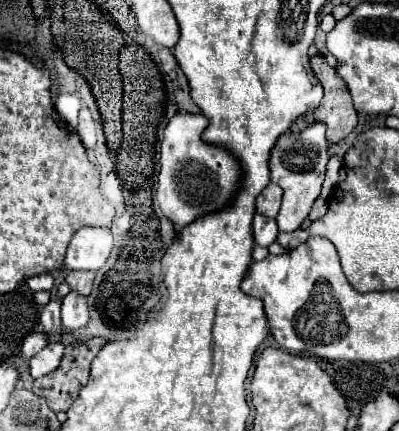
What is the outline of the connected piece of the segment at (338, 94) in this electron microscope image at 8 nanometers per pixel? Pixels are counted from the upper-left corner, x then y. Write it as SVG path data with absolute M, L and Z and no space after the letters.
M318 54L310 58L310 66L324 86L324 100L320 108L316 112L310 112L306 118L322 122L326 126L328 144L338 144L354 130L358 124L358 114L354 110L346 84L336 76L334 68L328 66L324 56Z

